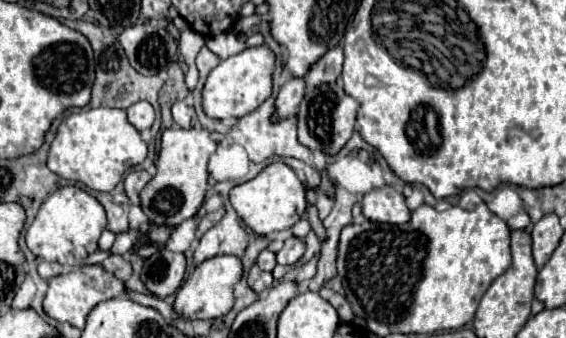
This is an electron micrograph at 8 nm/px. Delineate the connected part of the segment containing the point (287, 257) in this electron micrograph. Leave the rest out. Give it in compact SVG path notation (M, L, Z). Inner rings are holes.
M289 237L283 245L283 249L277 253L277 263L279 265L295 265L303 253L305 253L305 243L297 237Z

